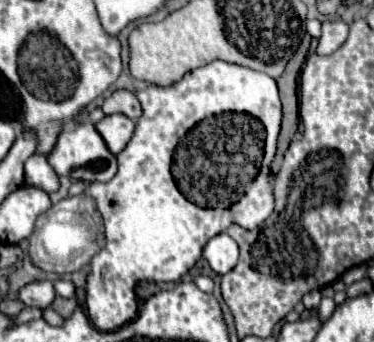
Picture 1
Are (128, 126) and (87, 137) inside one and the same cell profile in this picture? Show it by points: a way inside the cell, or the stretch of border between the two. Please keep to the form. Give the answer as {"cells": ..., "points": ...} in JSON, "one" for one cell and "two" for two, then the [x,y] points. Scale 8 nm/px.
{"cells":"two","points":[[94,125],[103,141],[105,141],[107,149],[116,156]]}

